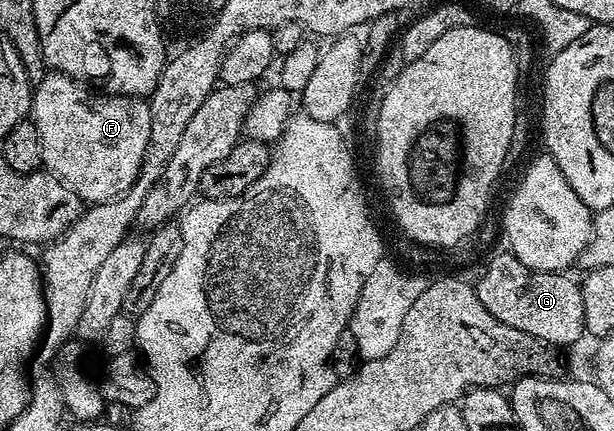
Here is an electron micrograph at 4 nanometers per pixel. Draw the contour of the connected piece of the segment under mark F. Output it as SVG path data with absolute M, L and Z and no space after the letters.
M44 73L42 80L34 83L29 118L41 136L43 166L73 188L84 203L112 202L133 188L143 167L143 157L151 146L151 104L141 98L94 98L87 89L78 78L70 78L68 74Z

